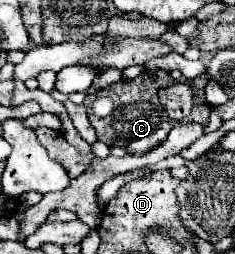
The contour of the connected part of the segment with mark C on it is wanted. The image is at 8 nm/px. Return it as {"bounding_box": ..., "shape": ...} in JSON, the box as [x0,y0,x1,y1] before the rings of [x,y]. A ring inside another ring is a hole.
{"bounding_box":[89,70,175,156],"shape":[[[147,70],[143,74],[139,74],[139,78],[133,80],[121,80],[117,84],[111,84],[107,88],[103,88],[101,92],[97,92],[99,96],[109,96],[111,100],[115,100],[115,108],[109,116],[105,118],[93,118],[89,112],[89,122],[97,132],[97,140],[105,142],[107,146],[123,146],[129,154],[133,156],[145,156],[147,152],[151,152],[153,148],[157,148],[169,134],[169,130],[175,126],[175,120],[171,120],[165,114],[165,108],[159,102],[159,88],[171,86],[173,80],[169,76],[169,72],[165,70]]]}

